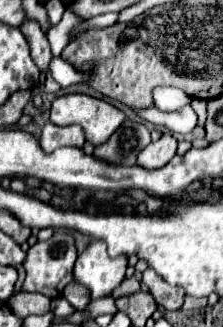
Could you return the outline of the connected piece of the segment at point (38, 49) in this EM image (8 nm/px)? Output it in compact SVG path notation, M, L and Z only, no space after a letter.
M27 17L25 23L21 25L21 29L23 29L23 33L31 45L33 61L39 65L41 71L45 71L49 67L49 61L51 61L51 49L49 49L49 41L47 41L45 33L39 27L39 21Z

